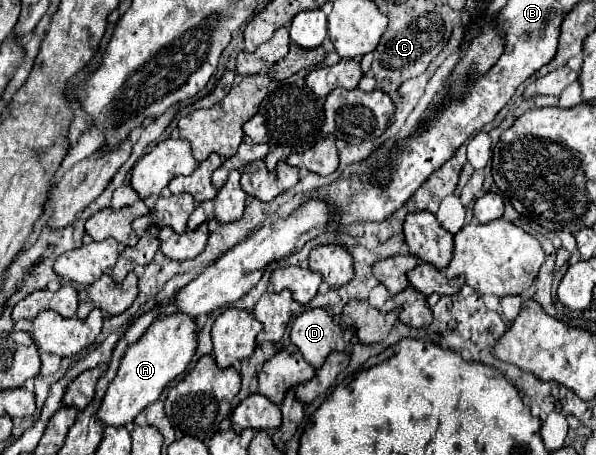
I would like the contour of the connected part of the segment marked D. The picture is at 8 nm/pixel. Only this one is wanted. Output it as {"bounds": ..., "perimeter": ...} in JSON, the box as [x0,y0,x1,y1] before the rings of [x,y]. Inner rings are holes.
{"bounds":[291,308,343,370],"perimeter":[[[321,308],[303,312],[291,326],[291,342],[301,350],[303,358],[315,370],[321,368],[321,364],[333,350],[337,350],[341,338],[343,330]]]}

